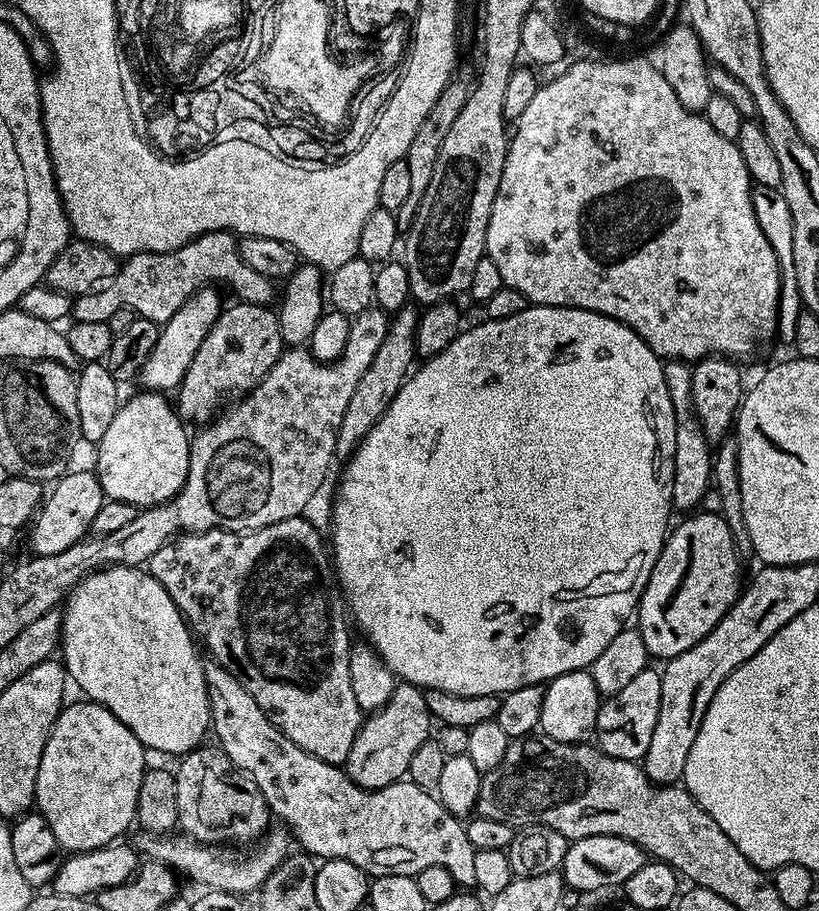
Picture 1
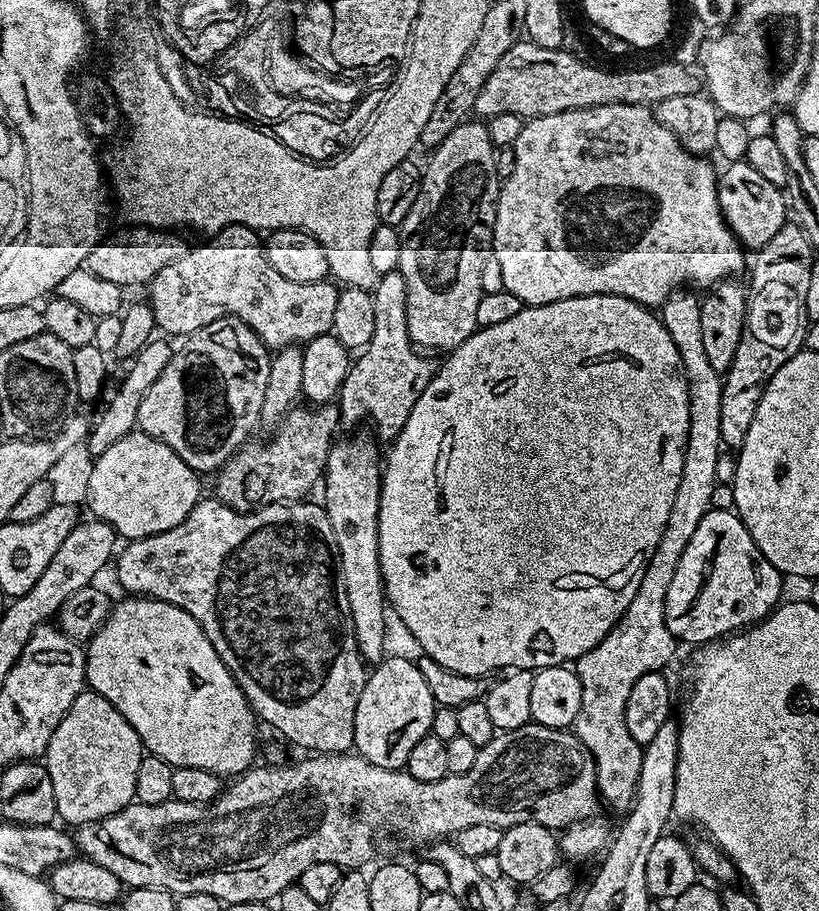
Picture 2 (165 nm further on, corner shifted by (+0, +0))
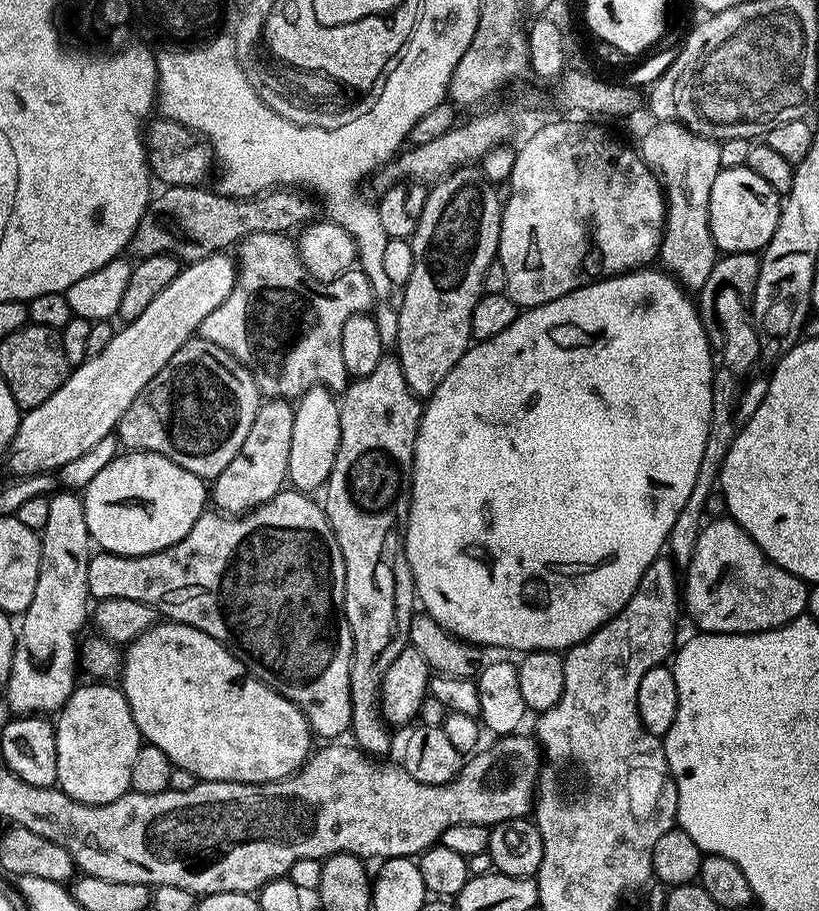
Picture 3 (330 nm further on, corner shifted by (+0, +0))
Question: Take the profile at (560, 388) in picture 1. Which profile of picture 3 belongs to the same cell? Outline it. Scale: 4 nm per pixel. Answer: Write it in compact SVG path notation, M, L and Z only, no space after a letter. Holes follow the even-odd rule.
M645 266L631 272L622 272L615 276L606 276L602 280L582 286L562 298L554 298L554 302L546 302L537 308L521 311L502 334L494 334L494 338L473 343L465 352L464 357L442 378L442 386L427 397L420 414L420 425L414 446L414 466L412 467L412 490L408 501L408 522L404 526L404 553L412 571L412 581L416 584L416 595L419 603L424 603L423 611L435 618L444 629L452 632L461 640L469 640L477 646L488 648L509 648L515 654L526 652L559 652L581 644L590 638L610 618L614 618L630 602L642 574L665 551L668 535L674 526L674 518L682 514L682 506L686 506L686 498L690 498L690 490L694 490L694 482L698 478L698 470L702 462L702 454L706 450L706 438L710 434L710 418L712 417L712 373L714 371L713 341L708 339L704 329L704 321L700 319L699 307L694 303L683 283L675 275L667 271L655 272L655 267Z

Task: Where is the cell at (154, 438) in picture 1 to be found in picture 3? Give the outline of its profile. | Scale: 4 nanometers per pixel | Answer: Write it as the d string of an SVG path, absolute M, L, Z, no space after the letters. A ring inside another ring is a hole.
M128 450L123 454L119 454L103 467L100 474L95 475L94 480L83 488L82 499L84 509L86 510L86 526L92 535L93 545L99 546L106 552L118 552L121 554L143 554L146 552L157 552L158 550L166 550L173 548L178 542L182 542L182 538L186 538L186 534L190 534L190 526L194 526L194 522L198 522L199 516L206 511L206 484L205 481L199 479L194 474L190 474L182 466L174 464L170 458L158 456L155 454L135 454Z

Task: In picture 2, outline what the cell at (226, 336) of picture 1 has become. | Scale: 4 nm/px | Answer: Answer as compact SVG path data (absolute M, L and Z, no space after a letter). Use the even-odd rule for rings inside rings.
M223 316L214 322L210 322L206 326L202 326L198 330L188 333L179 341L180 349L177 347L172 353L166 368L162 370L162 374L155 379L154 384L145 391L145 396L138 402L138 414L135 427L141 432L148 435L149 440L161 440L165 448L172 451L177 456L181 464L188 469L197 473L209 472L215 473L233 454L239 450L242 445L249 439L248 436L252 432L252 427L260 424L260 411L262 410L262 398L266 398L266 382L270 378L270 362L272 356L270 349L265 346L258 338L258 334L254 334L254 330L250 330L250 326L246 326L246 322L242 322L233 316Z

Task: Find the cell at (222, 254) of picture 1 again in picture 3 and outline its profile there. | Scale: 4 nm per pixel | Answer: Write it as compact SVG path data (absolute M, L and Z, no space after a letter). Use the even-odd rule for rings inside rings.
M255 232L244 237L238 245L238 271L236 285L230 298L202 318L199 339L222 346L242 366L250 370L254 382L260 387L261 397L295 401L306 390L321 384L334 394L343 393L350 383L346 362L342 362L342 326L351 316L371 313L374 297L370 278L366 273L353 270L333 280L316 280L306 270L296 249L296 240L283 232Z

